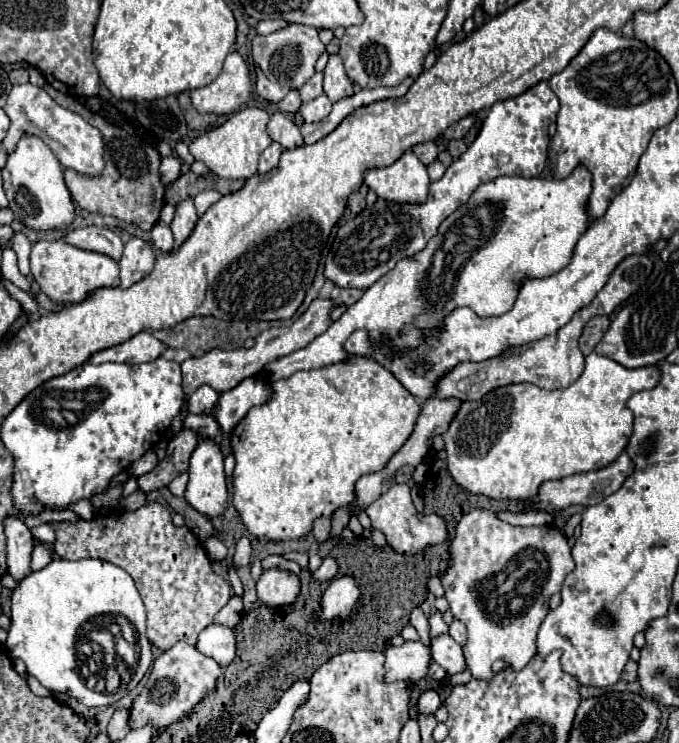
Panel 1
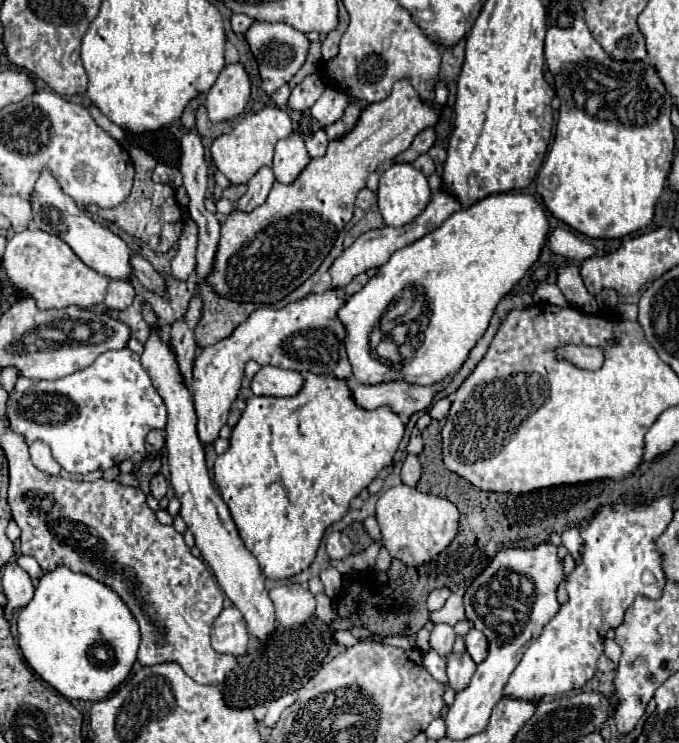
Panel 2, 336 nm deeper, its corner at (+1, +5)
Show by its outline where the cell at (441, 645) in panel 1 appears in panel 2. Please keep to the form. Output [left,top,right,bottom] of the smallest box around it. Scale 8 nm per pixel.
[448,653,476,691]

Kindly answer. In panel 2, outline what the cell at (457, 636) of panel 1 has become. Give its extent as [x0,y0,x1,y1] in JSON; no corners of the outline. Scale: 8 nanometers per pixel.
[466,629,488,663]

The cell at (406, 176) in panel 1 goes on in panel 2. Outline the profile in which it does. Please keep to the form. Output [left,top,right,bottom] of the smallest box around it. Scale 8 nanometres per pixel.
[378,163,430,227]

